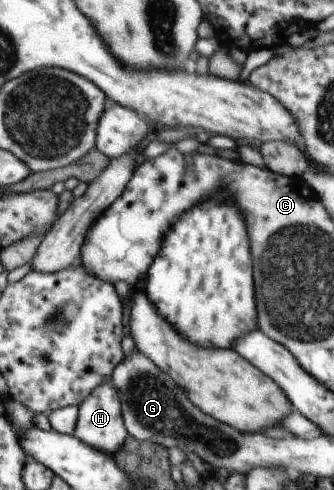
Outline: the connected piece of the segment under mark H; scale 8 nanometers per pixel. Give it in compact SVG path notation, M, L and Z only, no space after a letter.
M110 377L103 384L94 388L93 392L79 405L77 427L73 435L92 449L114 456L130 437L121 413L118 392L113 386L112 377Z

